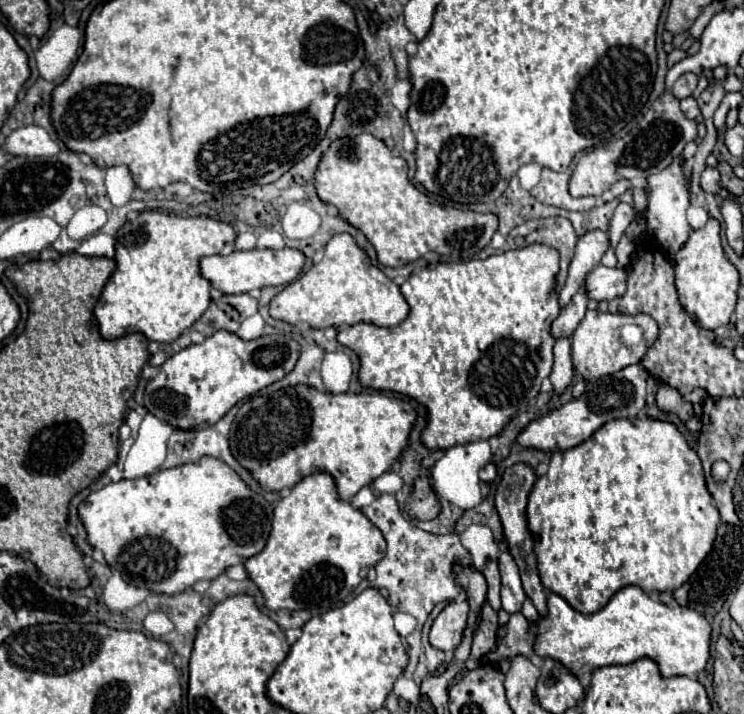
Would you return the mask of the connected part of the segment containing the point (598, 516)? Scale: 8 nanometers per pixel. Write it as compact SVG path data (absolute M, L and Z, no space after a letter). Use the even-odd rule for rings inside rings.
M646 417L646 419L612 419L612 421L604 423L602 429L598 429L588 441L584 441L572 449L566 449L566 451L554 451L550 457L548 473L538 477L534 489L528 497L526 515L528 515L530 533L534 535L534 553L538 559L538 573L540 573L542 585L548 591L566 599L580 613L596 613L598 609L602 609L606 605L606 601L610 601L610 597L618 589L622 589L626 585L638 585L646 593L674 591L674 589L682 587L692 577L692 573L698 569L698 565L704 561L706 553L710 553L710 549L714 545L716 529L720 525L720 513L710 497L710 491L706 489L702 463L700 463L696 451L692 451L688 447L684 435L678 431L678 427L674 423L658 421L658 419L650 419L650 417Z

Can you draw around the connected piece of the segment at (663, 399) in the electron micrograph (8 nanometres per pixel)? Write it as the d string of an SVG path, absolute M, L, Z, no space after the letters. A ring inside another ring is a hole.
M660 383L658 385L658 391L656 391L656 403L662 411L668 411L668 413L676 413L682 421L688 421L690 417L694 417L694 405L690 401L686 401L676 389L672 389L670 385L666 383Z

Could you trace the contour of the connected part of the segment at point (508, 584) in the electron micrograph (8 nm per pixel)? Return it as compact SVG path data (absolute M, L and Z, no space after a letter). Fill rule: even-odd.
M508 549L502 551L498 565L500 565L500 575L502 575L502 609L506 613L520 613L526 601L526 593L520 583L518 567L514 559L510 557Z

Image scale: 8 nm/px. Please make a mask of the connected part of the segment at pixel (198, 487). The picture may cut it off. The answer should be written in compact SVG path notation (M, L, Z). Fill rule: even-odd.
M202 457L202 461L198 463L186 463L186 465L178 465L178 467L172 467L172 469L160 469L152 475L146 475L146 477L138 477L138 479L122 479L118 483L110 483L106 487L102 487L100 491L94 491L88 495L88 499L80 505L78 509L80 517L82 517L82 523L88 531L88 541L100 549L106 557L106 563L116 569L126 583L130 585L136 585L136 587L146 587L150 589L152 593L164 593L164 595L176 595L176 593L182 593L186 589L190 589L194 583L198 581L204 581L204 579L214 579L214 577L220 577L226 567L232 567L232 565L238 565L238 563L244 563L246 559L254 557L256 553L260 553L264 547L266 547L266 541L268 541L268 535L270 535L270 529L272 529L272 517L274 517L274 507L270 501L266 501L260 493L252 491L240 477L238 473L234 473L234 469L230 469L228 465L222 465L222 461L218 461L216 457Z

